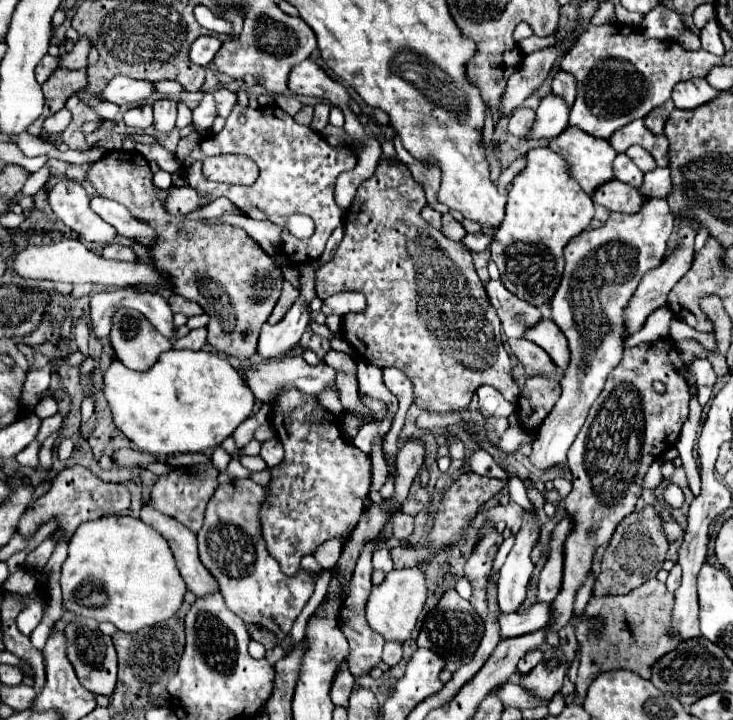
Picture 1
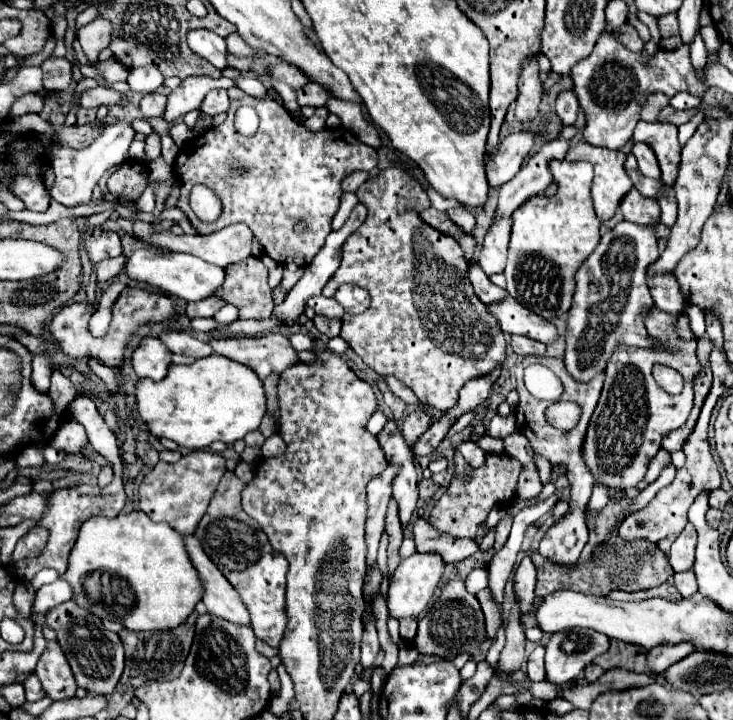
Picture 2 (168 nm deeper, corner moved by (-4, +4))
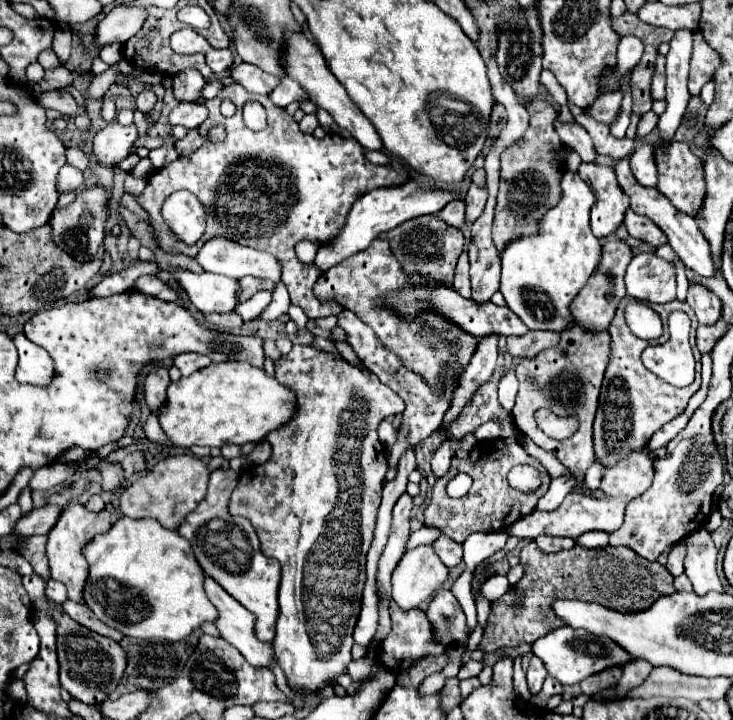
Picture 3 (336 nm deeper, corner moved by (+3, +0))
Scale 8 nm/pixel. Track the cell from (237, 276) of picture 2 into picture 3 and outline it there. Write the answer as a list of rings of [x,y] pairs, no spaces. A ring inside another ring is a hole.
[[[244,277],[242,279],[242,291],[240,291],[240,299],[242,301],[248,301],[254,293],[258,291],[274,291],[274,283],[272,281],[266,281],[266,279],[252,279],[252,277]]]

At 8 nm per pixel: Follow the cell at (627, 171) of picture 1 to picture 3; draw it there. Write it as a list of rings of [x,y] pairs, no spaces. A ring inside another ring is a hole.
[[[620,159],[620,161],[616,163],[614,171],[616,171],[616,177],[618,177],[618,185],[620,185],[622,191],[630,197],[630,209],[632,209],[634,213],[638,213],[638,215],[646,215],[648,219],[652,219],[652,221],[666,233],[670,247],[676,251],[676,255],[682,259],[682,263],[684,263],[688,269],[696,271],[696,273],[702,275],[702,277],[714,277],[716,269],[714,269],[710,245],[708,245],[708,241],[704,239],[704,235],[700,233],[696,221],[694,221],[692,217],[688,217],[688,215],[676,211],[676,207],[672,207],[672,203],[668,203],[668,199],[664,199],[664,195],[660,195],[658,189],[640,185],[640,183],[634,179],[632,171],[630,171],[628,159]]]

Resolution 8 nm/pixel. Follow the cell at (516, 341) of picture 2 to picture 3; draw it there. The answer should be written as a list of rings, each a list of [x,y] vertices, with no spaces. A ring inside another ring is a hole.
[[[528,331],[522,337],[508,337],[508,353],[512,357],[536,357],[540,351],[558,345],[560,333]]]

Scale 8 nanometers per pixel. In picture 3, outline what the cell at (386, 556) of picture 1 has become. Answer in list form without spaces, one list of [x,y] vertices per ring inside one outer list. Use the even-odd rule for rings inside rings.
[[[422,527],[422,529],[418,529],[418,531],[414,531],[414,533],[410,535],[408,549],[418,547],[420,543],[432,543],[432,541],[434,541],[434,539],[438,539],[440,535],[442,535],[442,531],[440,531],[440,529],[436,529],[436,527]]]

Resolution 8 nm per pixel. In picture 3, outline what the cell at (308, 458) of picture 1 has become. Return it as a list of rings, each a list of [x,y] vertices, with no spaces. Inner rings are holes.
[[[294,345],[292,351],[288,355],[282,355],[276,361],[276,379],[290,387],[296,397],[298,397],[298,411],[296,417],[292,419],[292,423],[288,427],[282,427],[280,431],[274,431],[272,435],[268,435],[268,443],[272,445],[272,457],[268,459],[268,463],[260,465],[260,467],[250,467],[244,471],[244,475],[240,475],[240,483],[236,487],[236,491],[230,497],[230,515],[240,515],[252,521],[258,539],[260,539],[260,551],[268,557],[274,557],[280,561],[282,565],[282,583],[280,583],[280,617],[276,623],[276,637],[274,637],[274,651],[276,651],[276,661],[278,665],[284,669],[286,677],[288,677],[288,685],[292,689],[298,689],[304,697],[310,697],[314,693],[320,691],[324,681],[332,681],[336,675],[344,673],[346,665],[352,661],[350,649],[354,645],[352,641],[352,631],[354,625],[358,621],[360,615],[360,605],[362,605],[362,589],[366,583],[366,555],[368,549],[372,545],[374,539],[374,525],[376,525],[376,513],[380,507],[380,499],[382,499],[382,485],[384,485],[384,475],[388,471],[388,461],[386,461],[386,447],[380,443],[378,439],[378,425],[390,417],[390,415],[398,415],[404,411],[404,401],[386,385],[380,383],[380,379],[370,373],[370,371],[362,371],[360,367],[338,359],[334,353],[326,353],[326,351],[318,351],[310,345]]]

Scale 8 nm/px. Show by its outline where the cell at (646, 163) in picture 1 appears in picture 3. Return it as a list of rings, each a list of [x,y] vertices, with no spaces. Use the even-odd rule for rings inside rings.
[[[642,145],[636,147],[630,157],[630,167],[636,177],[636,181],[644,187],[656,187],[658,183],[658,169],[656,169],[656,157],[654,157],[654,145]]]

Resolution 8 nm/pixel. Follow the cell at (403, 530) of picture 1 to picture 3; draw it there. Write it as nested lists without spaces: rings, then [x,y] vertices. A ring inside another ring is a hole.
[[[442,535],[436,543],[436,555],[448,565],[448,567],[456,567],[462,561],[462,545],[458,545],[456,541],[448,539],[446,535]]]

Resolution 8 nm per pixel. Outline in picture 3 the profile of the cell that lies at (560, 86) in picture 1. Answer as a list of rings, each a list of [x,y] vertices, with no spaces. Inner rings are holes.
[[[556,121],[556,131],[558,131],[560,139],[582,157],[582,163],[594,163],[596,161],[598,153],[596,153],[594,143],[590,141],[590,135],[586,133],[584,127],[580,127],[578,123]]]

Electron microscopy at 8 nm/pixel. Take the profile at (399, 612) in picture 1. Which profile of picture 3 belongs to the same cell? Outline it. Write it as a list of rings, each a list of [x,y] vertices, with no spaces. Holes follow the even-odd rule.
[[[418,545],[416,549],[406,551],[402,561],[398,563],[396,571],[392,573],[392,597],[402,609],[420,607],[424,601],[428,601],[434,595],[434,589],[438,589],[448,577],[448,567],[440,561],[432,545]]]

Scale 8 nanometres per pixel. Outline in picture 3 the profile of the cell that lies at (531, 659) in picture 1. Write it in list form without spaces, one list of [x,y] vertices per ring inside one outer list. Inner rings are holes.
[[[532,655],[530,667],[528,667],[528,673],[526,673],[526,677],[528,677],[528,687],[530,687],[530,693],[532,693],[532,695],[540,693],[546,675],[548,675],[548,671],[546,671],[544,663],[542,663],[536,655]]]

